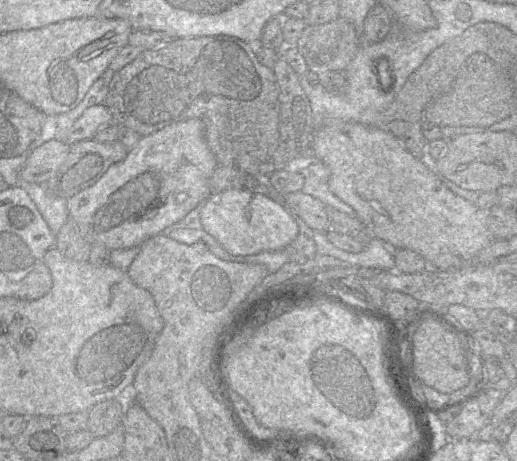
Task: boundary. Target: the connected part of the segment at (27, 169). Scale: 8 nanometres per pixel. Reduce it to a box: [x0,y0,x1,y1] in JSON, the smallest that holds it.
[21,140,70,184]

